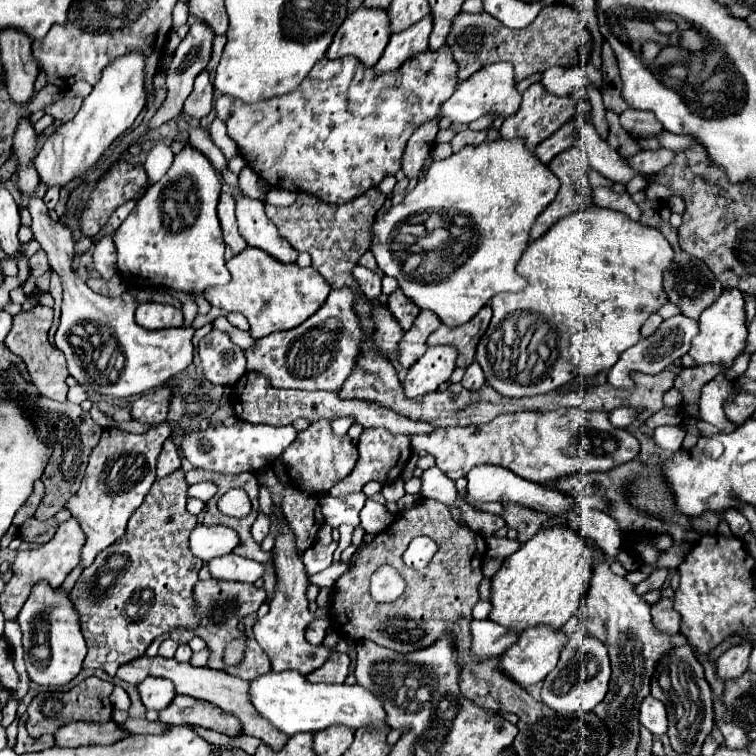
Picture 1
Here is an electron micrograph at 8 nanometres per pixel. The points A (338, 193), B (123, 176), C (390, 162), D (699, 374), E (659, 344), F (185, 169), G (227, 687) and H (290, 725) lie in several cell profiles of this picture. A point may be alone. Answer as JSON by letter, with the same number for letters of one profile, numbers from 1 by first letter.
{"A":1,"B":2,"C":1,"D":3,"E":4,"F":5,"G":6,"H":7}

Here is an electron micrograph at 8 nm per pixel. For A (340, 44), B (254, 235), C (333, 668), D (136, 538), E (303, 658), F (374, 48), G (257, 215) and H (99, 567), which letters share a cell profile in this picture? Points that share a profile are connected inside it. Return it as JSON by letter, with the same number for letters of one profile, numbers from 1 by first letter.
{"A":1,"B":2,"C":3,"D":4,"E":5,"F":1,"G":2,"H":4}

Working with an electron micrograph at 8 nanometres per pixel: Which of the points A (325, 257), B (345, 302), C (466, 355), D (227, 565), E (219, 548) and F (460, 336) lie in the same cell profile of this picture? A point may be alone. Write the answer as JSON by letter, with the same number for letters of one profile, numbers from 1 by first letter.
{"A":1,"B":2,"C":3,"D":4,"E":5,"F":3}

